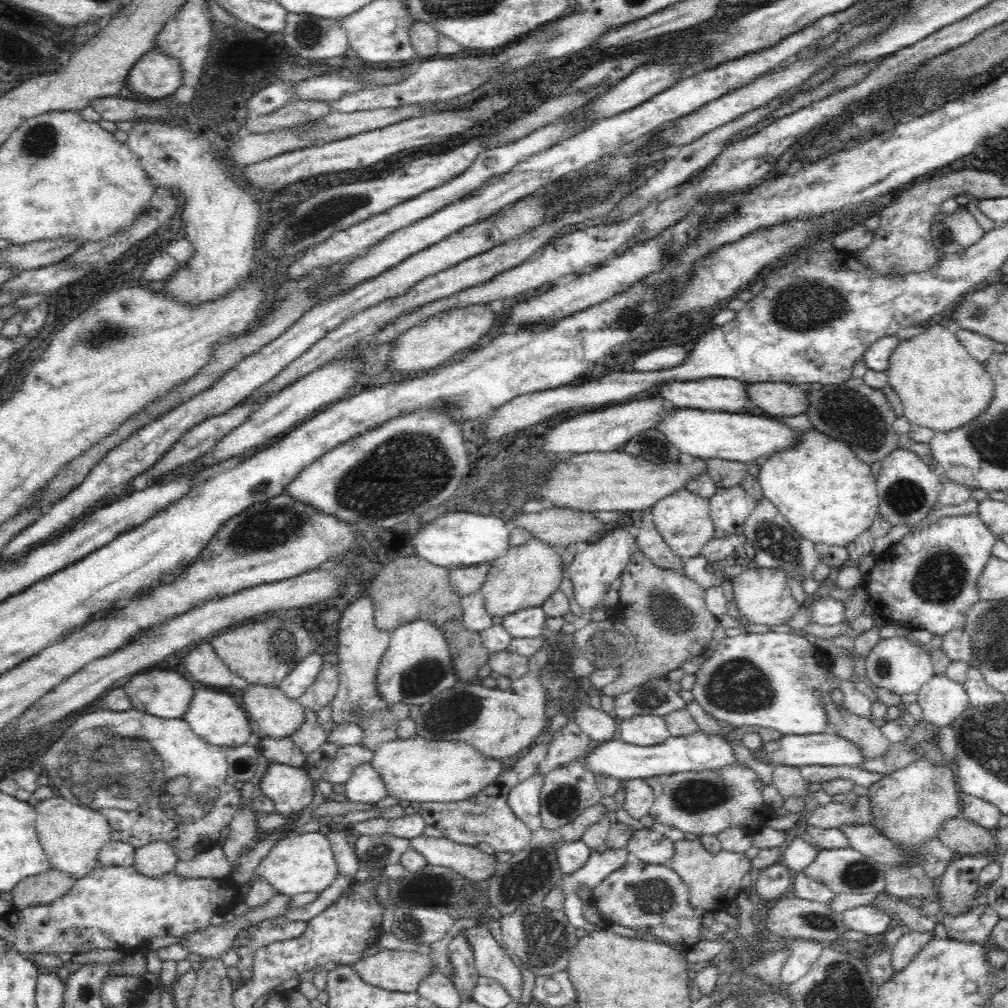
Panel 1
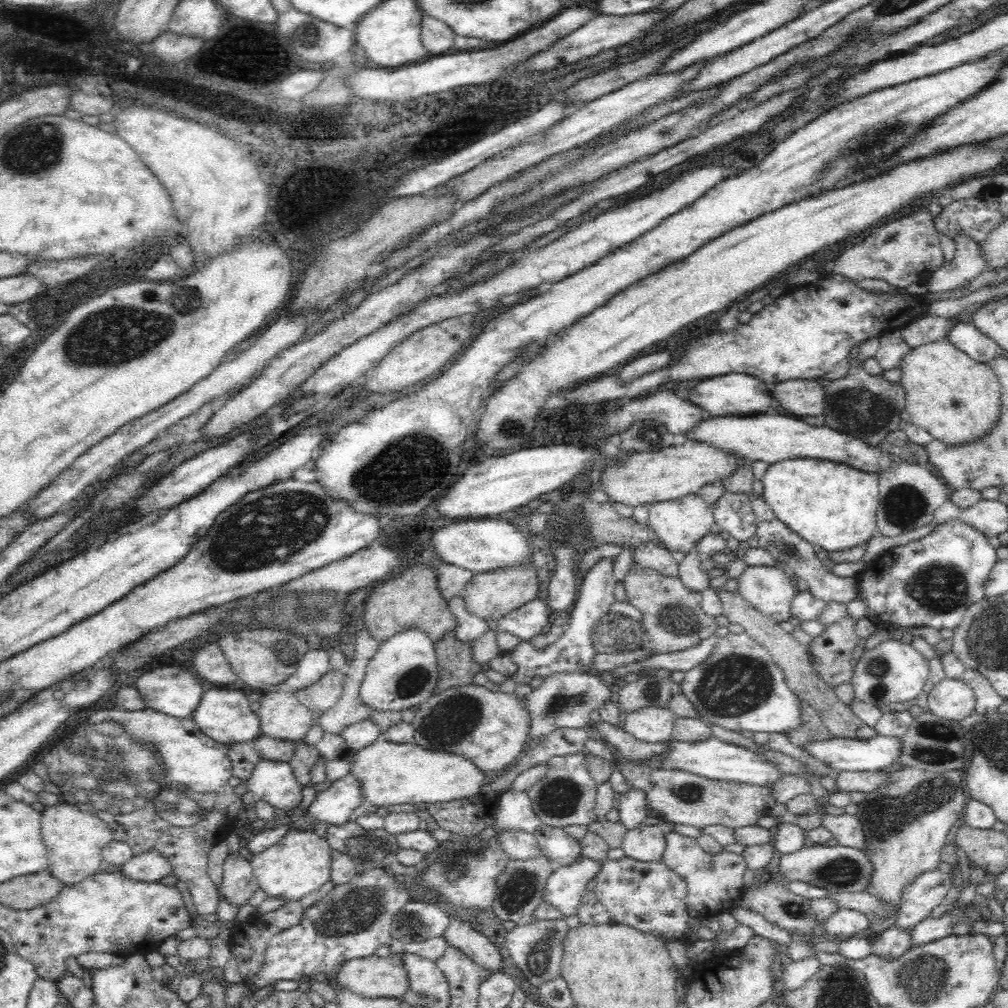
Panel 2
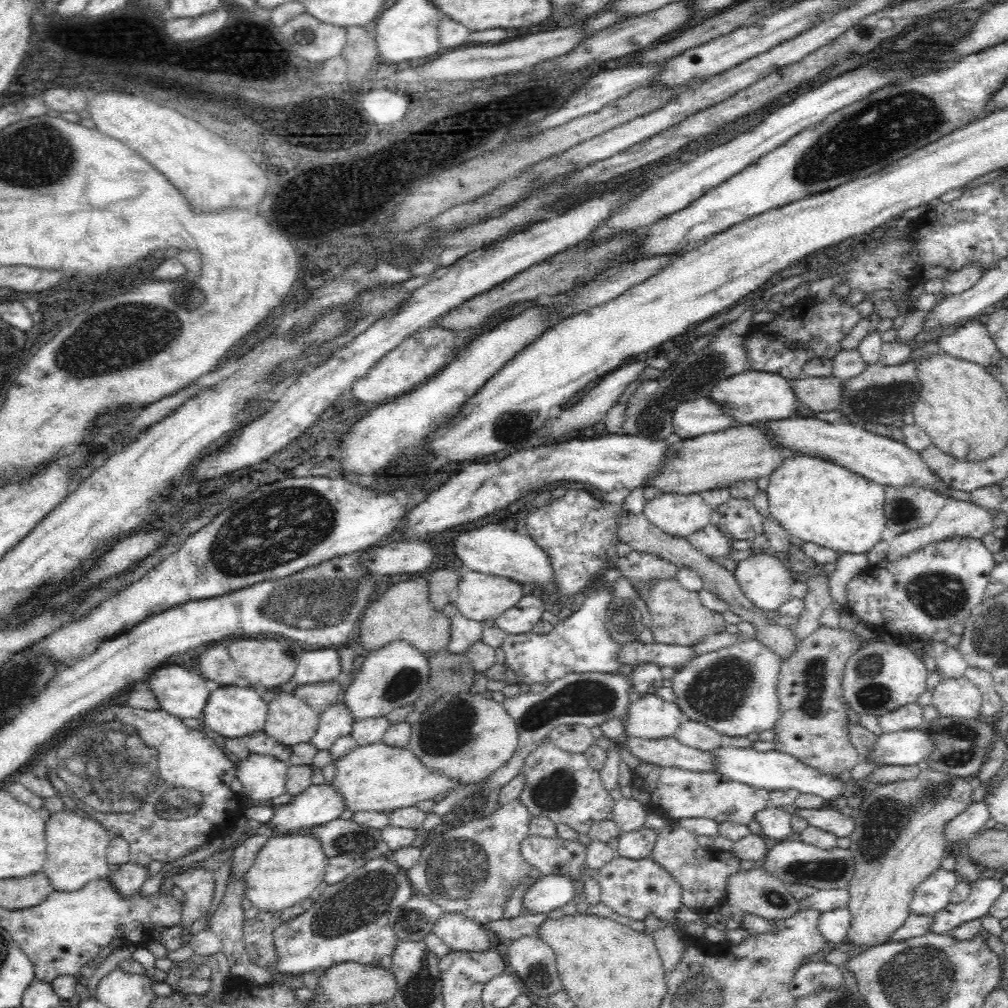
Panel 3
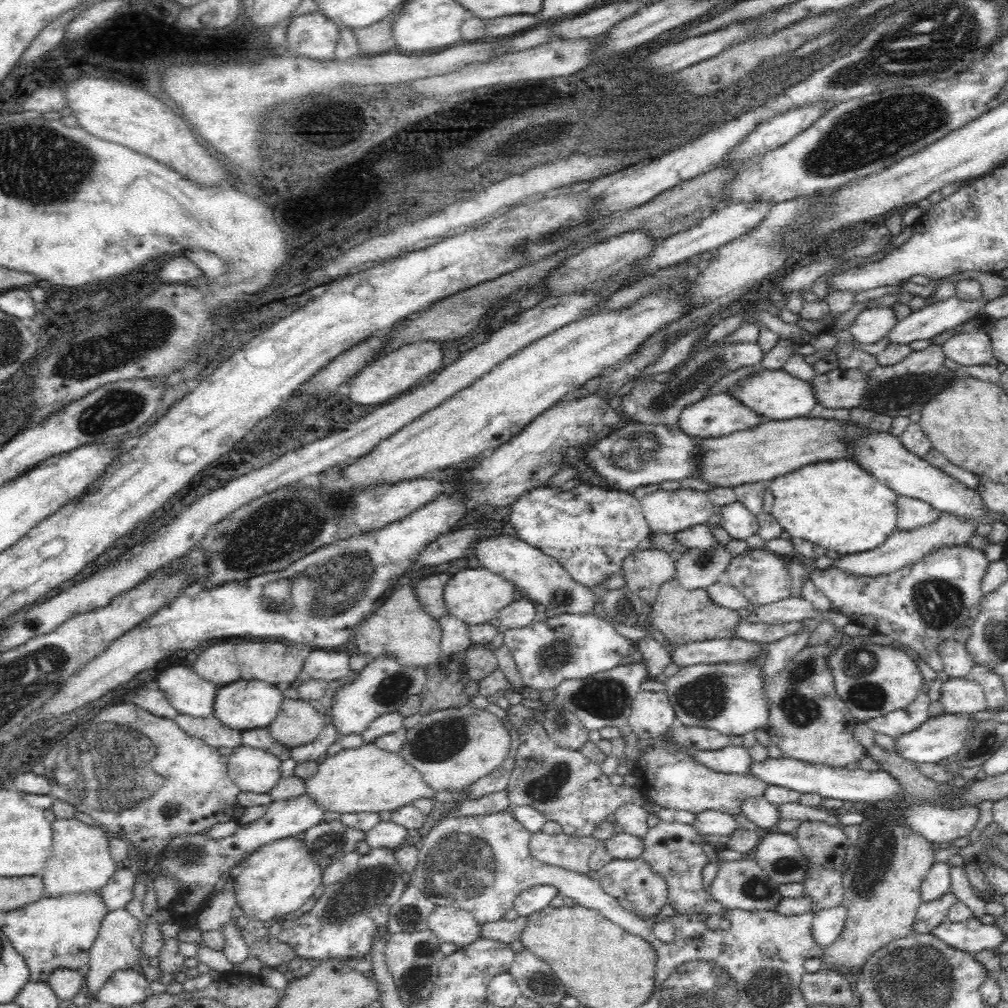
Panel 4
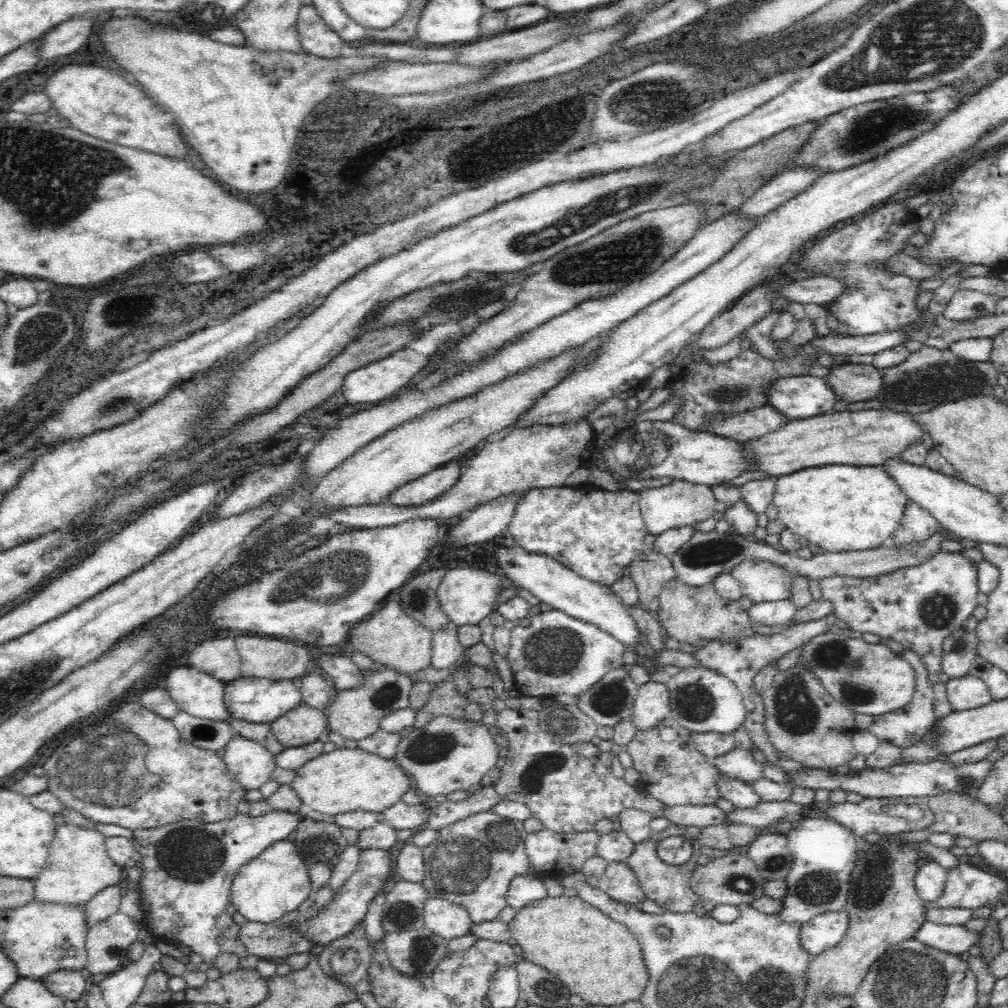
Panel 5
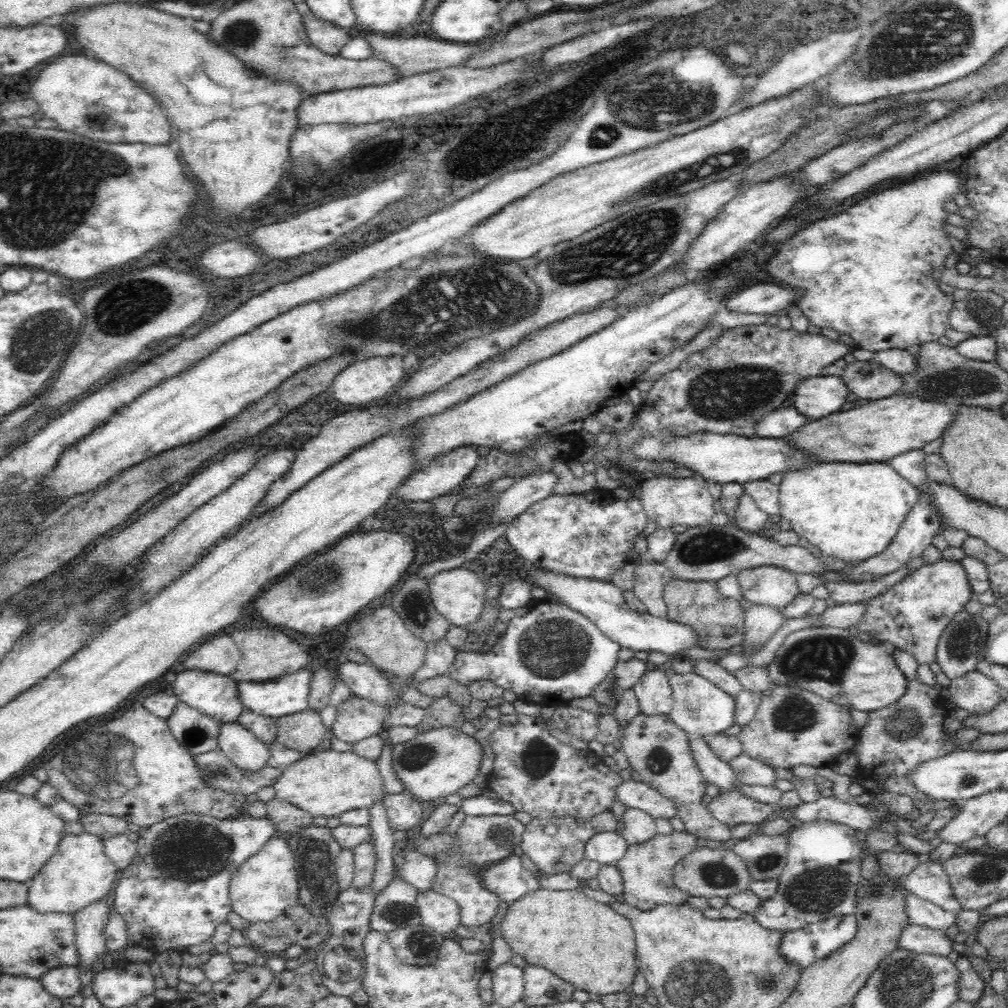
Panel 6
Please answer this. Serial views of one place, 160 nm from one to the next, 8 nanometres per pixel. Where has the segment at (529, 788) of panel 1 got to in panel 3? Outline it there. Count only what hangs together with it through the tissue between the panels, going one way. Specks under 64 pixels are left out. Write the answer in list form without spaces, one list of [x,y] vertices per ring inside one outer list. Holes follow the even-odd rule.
[[[516,801],[499,806],[486,818],[472,818],[470,822],[459,822],[459,826],[430,836],[420,848],[421,855],[417,863],[412,868],[404,870],[412,892],[422,893],[444,911],[460,912],[482,926],[504,918],[504,907],[508,897],[518,887],[524,885],[530,888],[544,876],[521,855],[521,842],[529,835],[531,818],[528,809],[520,801]]]

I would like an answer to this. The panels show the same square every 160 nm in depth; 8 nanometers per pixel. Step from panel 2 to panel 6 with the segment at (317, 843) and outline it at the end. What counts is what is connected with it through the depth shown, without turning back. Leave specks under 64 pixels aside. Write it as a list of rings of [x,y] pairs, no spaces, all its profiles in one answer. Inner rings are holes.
[[[280,836],[271,837],[248,860],[235,868],[230,877],[229,898],[231,910],[242,917],[243,922],[270,922],[288,906],[297,904],[298,884],[294,858],[287,841]]]

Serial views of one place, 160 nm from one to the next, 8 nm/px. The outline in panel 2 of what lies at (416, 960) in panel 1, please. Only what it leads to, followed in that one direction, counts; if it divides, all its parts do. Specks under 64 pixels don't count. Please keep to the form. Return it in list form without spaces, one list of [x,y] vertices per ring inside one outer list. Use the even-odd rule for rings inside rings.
[[[400,954],[353,958],[329,979],[335,987],[348,989],[364,998],[401,998],[408,988],[408,975]]]

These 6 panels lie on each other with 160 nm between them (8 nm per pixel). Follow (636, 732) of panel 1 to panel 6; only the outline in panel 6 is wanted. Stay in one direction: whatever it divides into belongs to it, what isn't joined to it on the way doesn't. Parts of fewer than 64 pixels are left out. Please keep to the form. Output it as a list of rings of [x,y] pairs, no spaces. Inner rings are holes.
[[[660,669],[647,671],[633,686],[640,710],[648,716],[669,714],[674,699],[672,684]]]

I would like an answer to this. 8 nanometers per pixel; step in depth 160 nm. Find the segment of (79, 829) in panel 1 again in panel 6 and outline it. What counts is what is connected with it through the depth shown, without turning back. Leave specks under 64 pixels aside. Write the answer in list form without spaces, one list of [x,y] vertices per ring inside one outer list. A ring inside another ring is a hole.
[[[70,828],[46,866],[42,866],[42,870],[28,882],[26,905],[42,914],[54,912],[74,915],[93,902],[109,898],[116,874],[118,868],[106,856],[102,839],[86,831]]]

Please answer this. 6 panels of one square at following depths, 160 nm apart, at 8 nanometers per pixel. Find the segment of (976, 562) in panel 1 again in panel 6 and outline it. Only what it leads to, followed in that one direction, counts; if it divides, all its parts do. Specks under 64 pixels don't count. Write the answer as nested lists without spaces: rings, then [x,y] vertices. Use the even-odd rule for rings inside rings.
[[[941,558],[936,564],[924,564],[913,570],[902,582],[870,599],[868,610],[857,626],[872,638],[890,642],[896,649],[906,651],[919,665],[929,665],[935,662],[939,636],[949,626],[950,620],[974,599],[965,569],[958,561]]]

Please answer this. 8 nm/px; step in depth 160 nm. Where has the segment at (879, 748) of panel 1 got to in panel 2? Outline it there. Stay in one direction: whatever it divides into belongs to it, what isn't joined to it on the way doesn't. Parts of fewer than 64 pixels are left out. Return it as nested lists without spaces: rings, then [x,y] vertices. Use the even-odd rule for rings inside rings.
[[[725,586],[722,590],[716,589],[716,592],[724,610],[723,614],[728,617],[730,624],[740,625],[756,642],[766,647],[768,653],[772,655],[773,661],[783,670],[789,690],[798,699],[807,700],[818,711],[822,722],[834,737],[868,739],[877,734],[875,727],[864,724],[862,719],[853,713],[850,706],[844,705],[838,700],[835,690],[821,682],[820,676],[812,669],[806,647],[792,633],[785,632],[776,621],[772,621],[770,617],[756,611],[754,606],[746,603],[738,592],[731,593]]]

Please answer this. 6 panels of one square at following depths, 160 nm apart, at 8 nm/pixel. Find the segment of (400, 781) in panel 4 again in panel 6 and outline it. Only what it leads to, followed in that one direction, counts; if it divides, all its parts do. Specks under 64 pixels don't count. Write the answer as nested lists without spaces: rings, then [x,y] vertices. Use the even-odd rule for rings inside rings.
[[[332,749],[310,752],[292,762],[274,778],[271,786],[275,790],[274,798],[286,801],[313,817],[337,817],[346,810],[366,808],[376,800],[383,800],[385,794],[375,759],[360,757],[354,751],[336,752]]]

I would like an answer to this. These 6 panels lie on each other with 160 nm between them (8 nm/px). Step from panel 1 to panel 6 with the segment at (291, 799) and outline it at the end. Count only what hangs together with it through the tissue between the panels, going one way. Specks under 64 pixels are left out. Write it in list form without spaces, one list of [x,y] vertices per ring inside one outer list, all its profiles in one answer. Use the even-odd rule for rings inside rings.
[[[237,720],[218,722],[218,747],[235,766],[248,772],[260,770],[270,758],[267,744]]]

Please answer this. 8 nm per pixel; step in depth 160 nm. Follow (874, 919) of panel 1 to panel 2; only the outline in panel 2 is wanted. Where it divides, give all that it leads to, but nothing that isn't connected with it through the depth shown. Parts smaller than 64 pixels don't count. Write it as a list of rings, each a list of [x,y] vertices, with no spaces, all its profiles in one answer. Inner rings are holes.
[[[839,908],[822,923],[822,927],[823,934],[843,940],[858,932],[864,935],[868,928],[868,917],[856,910]]]

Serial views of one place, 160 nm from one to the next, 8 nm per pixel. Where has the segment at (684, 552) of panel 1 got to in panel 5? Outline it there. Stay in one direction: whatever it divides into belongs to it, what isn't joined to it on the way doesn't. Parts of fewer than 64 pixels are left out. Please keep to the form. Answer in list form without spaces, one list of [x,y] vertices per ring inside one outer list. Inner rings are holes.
[[[676,480],[660,487],[652,487],[638,492],[641,515],[648,533],[658,535],[665,530],[702,522],[714,514],[714,503],[717,501],[711,486],[694,484],[685,480]]]

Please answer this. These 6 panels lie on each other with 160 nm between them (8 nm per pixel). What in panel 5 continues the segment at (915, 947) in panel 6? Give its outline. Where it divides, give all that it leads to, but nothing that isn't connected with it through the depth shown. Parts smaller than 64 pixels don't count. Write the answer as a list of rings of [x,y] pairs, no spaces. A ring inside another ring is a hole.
[[[924,921],[913,938],[942,952],[959,955],[980,940],[981,932],[967,930],[963,925],[945,925]]]

